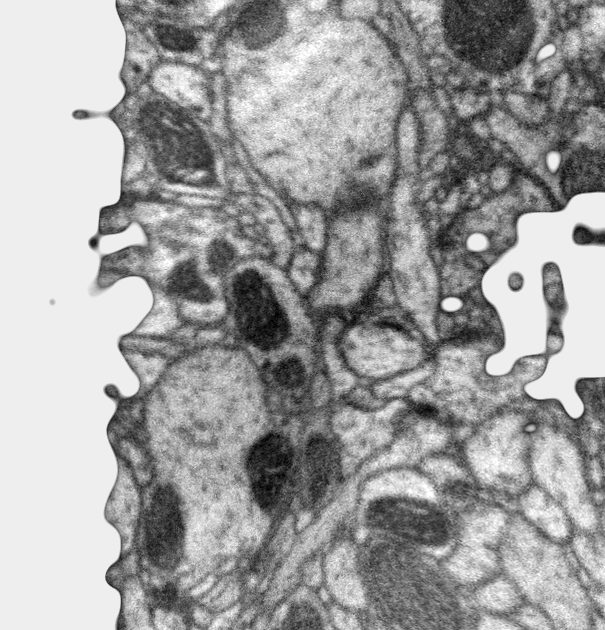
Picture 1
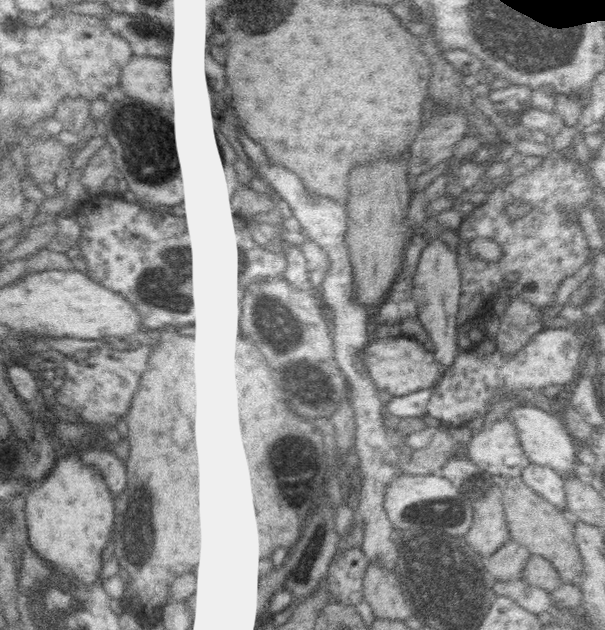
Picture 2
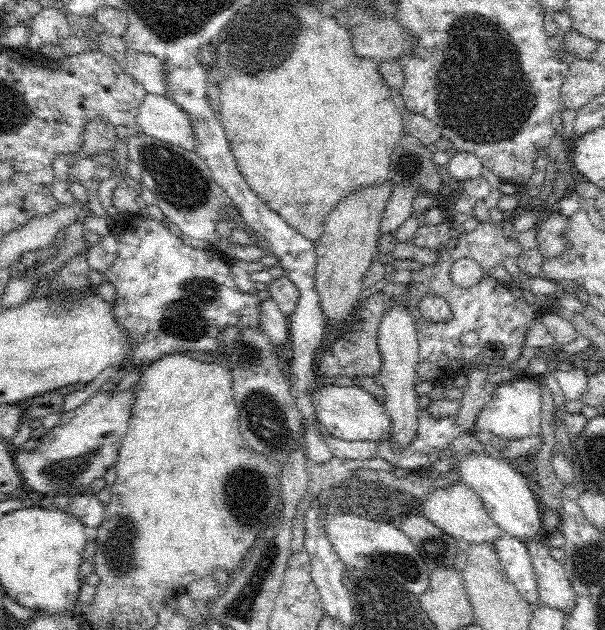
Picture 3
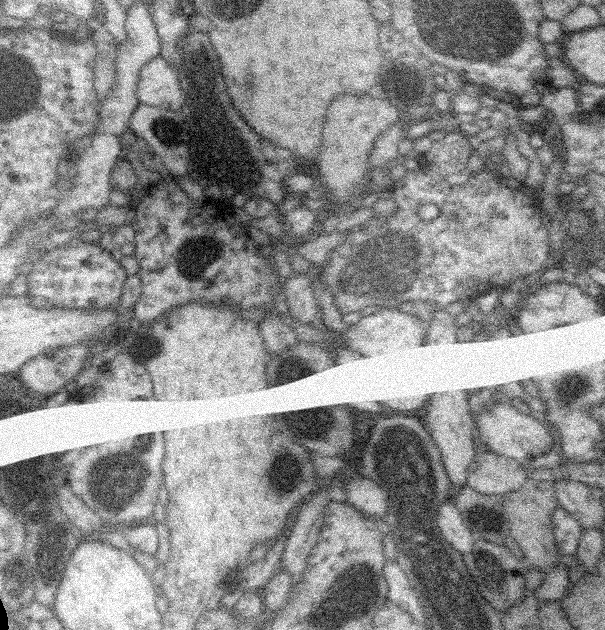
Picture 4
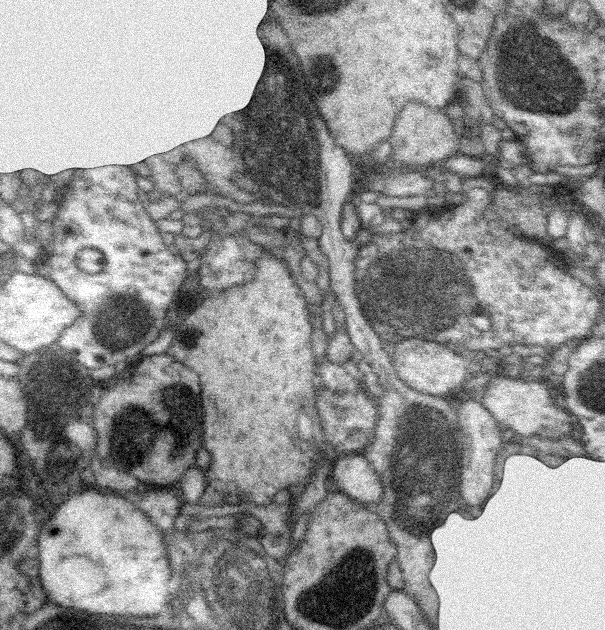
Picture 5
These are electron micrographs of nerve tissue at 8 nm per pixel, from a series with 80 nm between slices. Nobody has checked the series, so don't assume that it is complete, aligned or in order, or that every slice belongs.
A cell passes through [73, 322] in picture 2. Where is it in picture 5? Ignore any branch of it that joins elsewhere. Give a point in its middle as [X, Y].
[29, 313]

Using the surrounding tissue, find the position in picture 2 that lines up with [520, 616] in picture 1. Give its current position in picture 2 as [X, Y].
[521, 564]

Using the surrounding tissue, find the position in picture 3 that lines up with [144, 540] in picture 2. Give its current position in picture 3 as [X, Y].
[126, 559]

